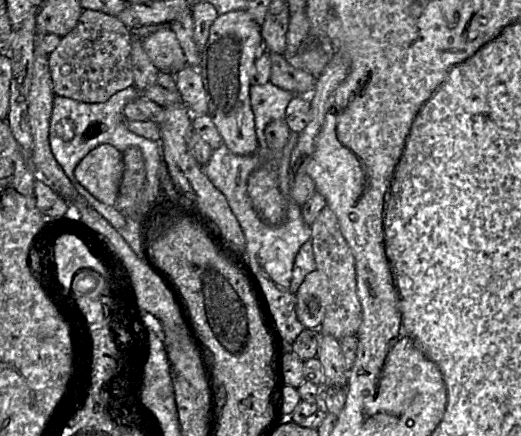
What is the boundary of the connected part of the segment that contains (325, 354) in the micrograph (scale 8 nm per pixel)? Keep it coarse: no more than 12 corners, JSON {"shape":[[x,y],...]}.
{"shape":[[320,335],[317,358],[324,382],[346,386],[339,341]]}

